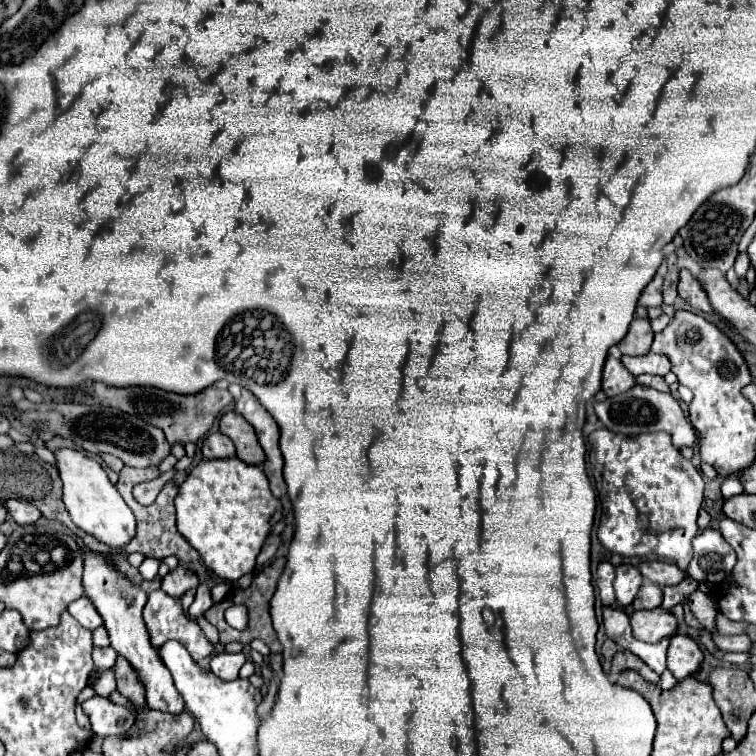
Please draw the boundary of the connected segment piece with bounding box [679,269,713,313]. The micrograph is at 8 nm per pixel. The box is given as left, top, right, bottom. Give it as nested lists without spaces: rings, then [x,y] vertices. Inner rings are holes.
[[[681,269],[681,273],[679,273],[679,297],[685,299],[695,311],[713,313],[713,307],[709,305],[709,299],[705,295],[701,283],[687,269]]]

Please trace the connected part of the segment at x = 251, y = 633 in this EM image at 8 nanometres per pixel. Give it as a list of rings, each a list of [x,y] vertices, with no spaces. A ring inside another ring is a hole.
[[[285,557],[273,559],[269,567],[265,567],[261,573],[257,573],[257,575],[253,577],[249,589],[245,589],[245,591],[233,589],[233,591],[225,597],[225,601],[215,603],[211,609],[207,609],[207,611],[203,613],[203,617],[205,617],[211,625],[215,625],[215,627],[219,629],[219,635],[221,635],[221,643],[223,643],[223,645],[227,645],[227,643],[231,643],[231,641],[239,641],[239,643],[243,643],[243,645],[249,645],[253,639],[261,639],[261,641],[265,641],[265,643],[269,645],[271,653],[281,653],[281,651],[283,651],[283,647],[281,647],[281,643],[279,643],[279,639],[277,639],[277,635],[275,635],[275,629],[273,629],[273,625],[271,625],[271,615],[269,615],[269,601],[271,601],[271,597],[273,597],[273,593],[275,593],[275,589],[277,589],[277,581],[279,581],[279,577],[281,577],[281,573],[283,573],[283,567],[285,567]],[[233,603],[243,603],[243,605],[247,605],[247,609],[249,609],[249,627],[247,627],[247,631],[237,631],[237,629],[229,627],[229,625],[225,623],[223,613],[225,613],[225,609],[227,609],[229,605],[233,605]]]

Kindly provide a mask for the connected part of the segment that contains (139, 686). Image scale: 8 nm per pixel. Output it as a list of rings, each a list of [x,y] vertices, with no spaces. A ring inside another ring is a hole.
[[[117,657],[117,663],[113,667],[117,677],[117,691],[123,693],[127,699],[131,699],[139,709],[145,707],[145,687],[137,677],[137,671],[125,657]]]

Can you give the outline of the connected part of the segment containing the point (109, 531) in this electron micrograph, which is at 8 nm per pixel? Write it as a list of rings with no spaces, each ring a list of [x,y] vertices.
[[[57,449],[53,451],[57,469],[63,479],[63,503],[77,527],[95,535],[109,547],[123,547],[135,537],[135,517],[127,507],[115,485],[109,481],[105,469],[79,449]]]

